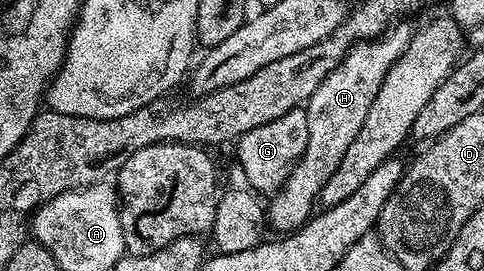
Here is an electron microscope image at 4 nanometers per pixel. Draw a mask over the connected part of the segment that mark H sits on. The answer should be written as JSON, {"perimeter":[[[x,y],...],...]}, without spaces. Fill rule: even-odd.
{"perimeter":[[[404,24],[393,26],[389,33],[379,38],[355,43],[342,66],[323,81],[320,89],[316,89],[313,102],[318,103],[318,108],[309,114],[311,123],[308,145],[268,203],[268,223],[271,228],[282,231],[278,233],[297,231],[306,226],[315,214],[314,202],[319,202],[325,183],[336,173],[344,157],[342,151],[348,151],[346,143],[351,145],[353,142],[350,135],[360,133],[382,79],[410,44],[412,30]]]}

